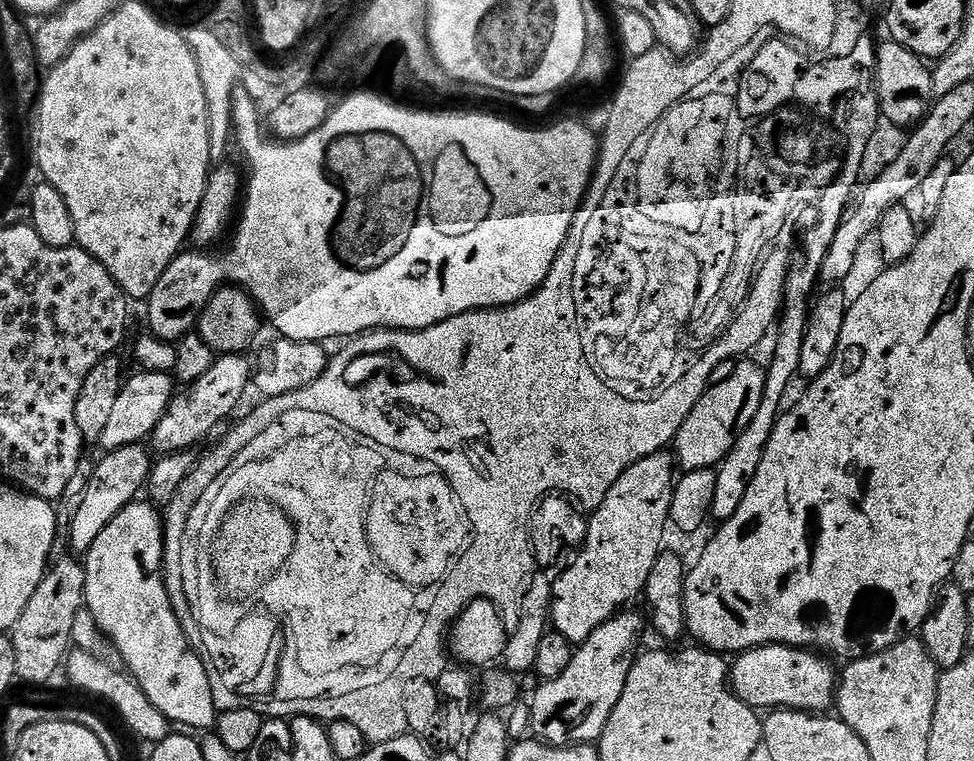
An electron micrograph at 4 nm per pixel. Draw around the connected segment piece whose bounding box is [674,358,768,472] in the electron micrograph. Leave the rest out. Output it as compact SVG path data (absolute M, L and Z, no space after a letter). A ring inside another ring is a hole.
M744 358L737 363L734 374L730 374L730 378L726 378L726 382L712 384L708 391L702 394L702 398L696 403L694 410L690 410L686 422L682 422L674 441L674 459L684 472L719 466L726 458L726 454L730 454L734 442L738 442L742 430L746 430L746 426L750 426L750 418L754 418L754 414L758 414L758 406L762 406L768 374L761 365L759 368L754 361L748 359L752 358Z

